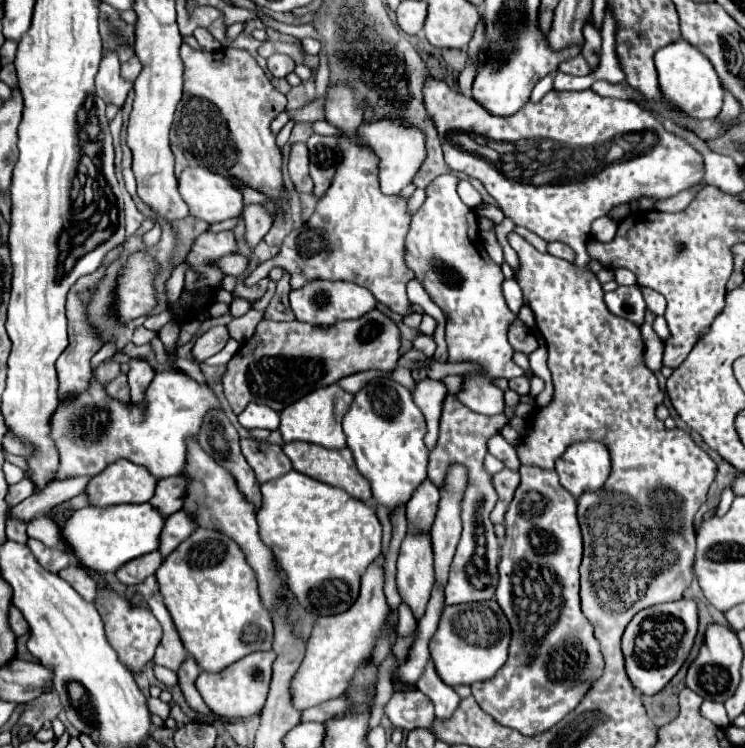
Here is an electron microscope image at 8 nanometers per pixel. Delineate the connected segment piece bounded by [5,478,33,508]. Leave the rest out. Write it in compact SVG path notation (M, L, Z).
M25 478L25 480L21 480L21 482L17 482L17 484L11 484L11 486L9 486L5 502L9 502L9 506L13 508L13 506L17 506L19 502L23 502L25 498L29 498L31 494L33 494L33 484Z

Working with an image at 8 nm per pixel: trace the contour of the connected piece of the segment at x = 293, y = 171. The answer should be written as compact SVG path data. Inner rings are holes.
M293 144L289 156L289 176L299 192L313 192L313 180L309 176L309 150L305 144Z

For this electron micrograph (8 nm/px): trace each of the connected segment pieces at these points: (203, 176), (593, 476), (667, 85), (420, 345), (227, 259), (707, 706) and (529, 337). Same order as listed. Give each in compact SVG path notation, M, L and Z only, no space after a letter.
M185 168L181 178L179 178L179 194L185 200L185 204L189 206L189 212L209 224L215 222L223 222L229 218L237 218L243 212L243 196L241 192L223 176L213 174L205 168Z
M577 442L555 460L555 472L561 486L575 498L585 492L595 492L605 484L611 472L609 450L603 442Z
M681 38L677 42L671 42L669 46L659 48L655 52L655 68L659 74L659 88L665 98L675 102L689 116L697 120L707 120L715 118L721 112L723 88L717 78L717 72L713 70L709 58L705 58L705 54L701 54L701 50L697 50L689 42Z
M421 334L421 336L417 336L417 338L413 340L413 348L421 350L427 358L433 358L433 352L435 352L437 344L435 344L433 336L425 336L425 334Z
M229 254L219 258L217 262L213 262L223 274L231 274L231 276L241 276L243 270L247 268L247 258L239 256L239 254Z
M703 702L701 714L703 714L707 720L711 720L715 726L719 726L719 728L727 728L727 726L729 726L729 718L727 718L727 712L725 712L725 706L723 706L723 704Z
M519 318L509 326L509 344L513 346L513 350L523 354L531 354L537 348L537 340L533 332Z

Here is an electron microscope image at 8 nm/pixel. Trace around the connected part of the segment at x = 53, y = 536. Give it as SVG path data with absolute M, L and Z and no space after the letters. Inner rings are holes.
M37 516L27 522L27 534L29 538L37 538L45 546L59 544L59 530L55 522L49 516Z

